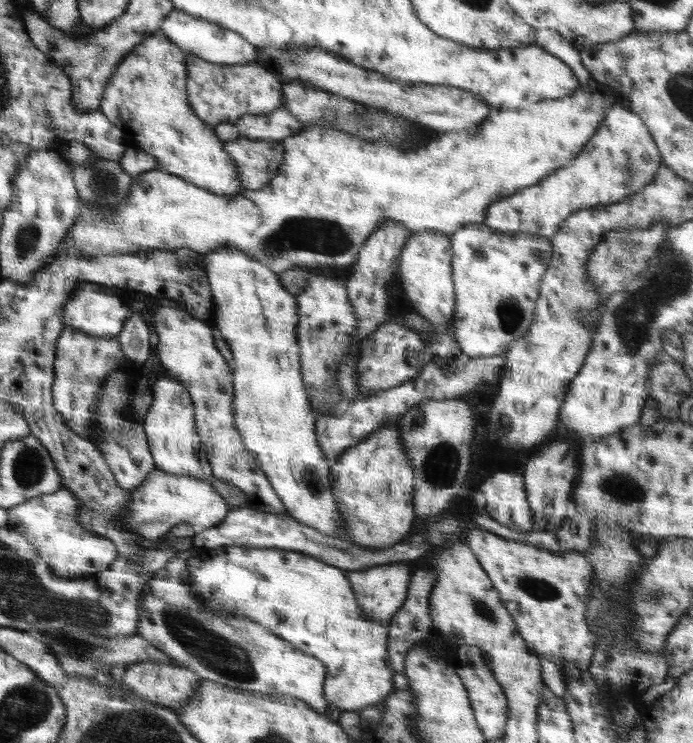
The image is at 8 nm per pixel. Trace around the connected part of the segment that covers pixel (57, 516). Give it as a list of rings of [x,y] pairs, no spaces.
[[[68,489],[30,499],[7,509],[9,530],[17,531],[33,543],[56,574],[64,578],[92,578],[106,569],[118,557],[116,544],[104,535],[86,531],[79,522],[80,499]]]

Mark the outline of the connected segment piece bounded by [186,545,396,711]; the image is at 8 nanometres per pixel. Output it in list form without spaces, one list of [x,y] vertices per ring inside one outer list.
[[[221,546],[218,548],[199,548],[198,552],[188,558],[187,569],[189,570],[190,578],[192,579],[191,587],[193,594],[199,598],[199,602],[205,606],[206,609],[213,610],[220,618],[247,618],[248,621],[254,621],[256,625],[269,630],[278,638],[284,639],[290,643],[292,647],[302,651],[320,662],[324,663],[327,670],[328,678],[324,681],[323,693],[325,699],[331,704],[336,705],[341,710],[359,711],[366,707],[376,704],[378,701],[384,700],[388,697],[394,688],[395,670],[390,664],[389,655],[387,654],[387,642],[389,640],[389,630],[387,626],[382,626],[378,622],[370,622],[369,618],[361,611],[361,606],[358,606],[357,599],[354,596],[348,579],[345,577],[346,570],[339,569],[338,567],[326,564],[321,559],[306,556],[298,551],[288,551],[285,549],[271,549],[271,548],[258,548],[258,547],[245,547],[245,546]]]

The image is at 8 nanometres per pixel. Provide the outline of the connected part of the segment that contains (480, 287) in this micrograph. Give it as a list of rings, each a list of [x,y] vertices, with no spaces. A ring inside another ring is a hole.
[[[472,224],[459,227],[455,233],[449,236],[450,248],[452,250],[451,274],[453,279],[453,288],[455,291],[455,306],[454,310],[454,326],[451,328],[455,343],[460,347],[464,357],[490,357],[499,355],[508,350],[508,347],[514,343],[519,342],[520,339],[528,332],[536,312],[536,301],[539,298],[540,282],[548,269],[548,262],[552,255],[551,242],[549,238],[528,234],[526,232],[506,233],[501,231],[492,230],[484,224]]]

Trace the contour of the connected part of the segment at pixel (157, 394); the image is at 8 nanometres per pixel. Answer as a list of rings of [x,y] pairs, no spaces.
[[[165,371],[153,386],[153,399],[142,425],[156,469],[203,481],[213,475],[207,459],[207,449],[203,448],[201,438],[196,432],[193,400],[185,386]]]

